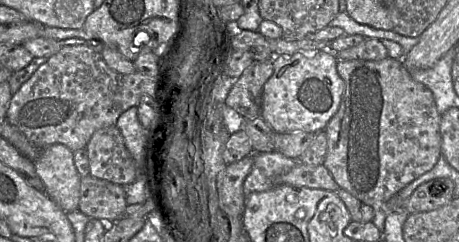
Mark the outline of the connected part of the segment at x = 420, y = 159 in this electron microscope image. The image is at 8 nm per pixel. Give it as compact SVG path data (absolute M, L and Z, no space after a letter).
M389 56L378 61L337 59L337 72L344 81L345 89L337 112L325 127L328 144L323 165L341 189L378 209L437 163L442 155L442 113L431 90L413 79L402 59Z

